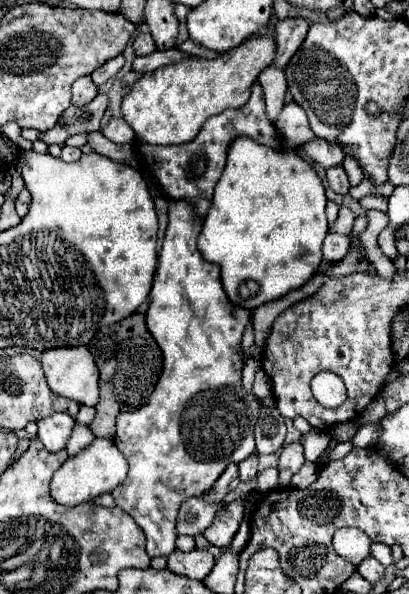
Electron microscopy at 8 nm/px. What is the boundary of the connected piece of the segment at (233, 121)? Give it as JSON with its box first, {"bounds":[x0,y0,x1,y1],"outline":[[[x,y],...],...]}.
{"bounds":[134,84,282,218],"outline":[[[254,84],[250,100],[240,110],[228,110],[228,112],[208,118],[204,122],[200,134],[192,142],[186,142],[180,146],[152,146],[152,144],[144,144],[144,142],[136,140],[134,150],[136,150],[136,156],[142,164],[142,168],[150,170],[152,178],[158,182],[160,192],[168,200],[186,200],[194,206],[194,214],[204,218],[210,208],[210,202],[212,202],[214,186],[224,170],[228,146],[238,136],[250,136],[258,144],[264,144],[270,148],[282,146],[276,126],[266,118],[264,94],[262,94],[260,84]]]}

